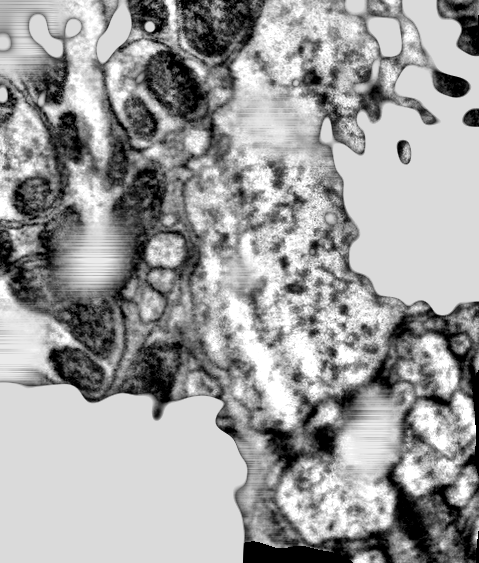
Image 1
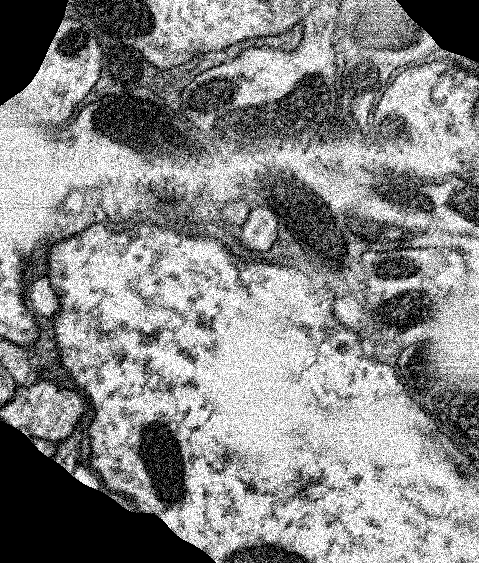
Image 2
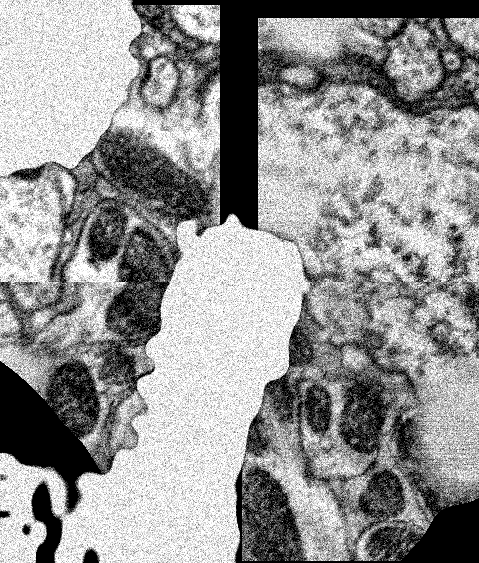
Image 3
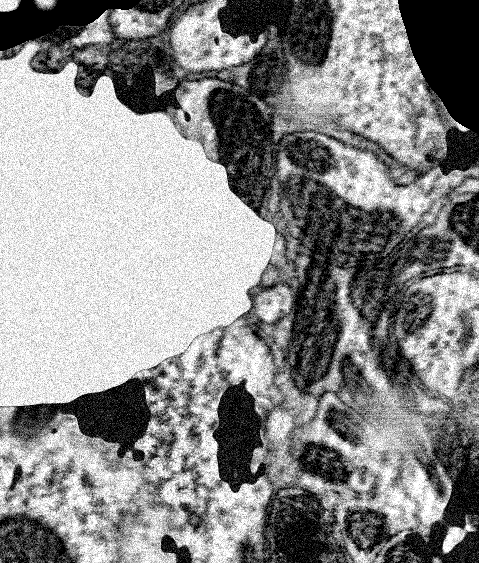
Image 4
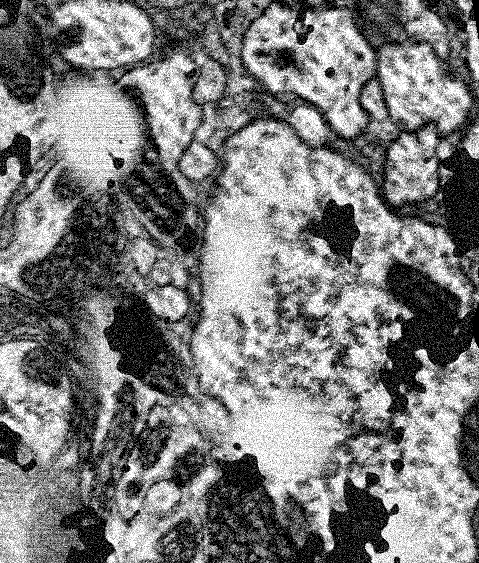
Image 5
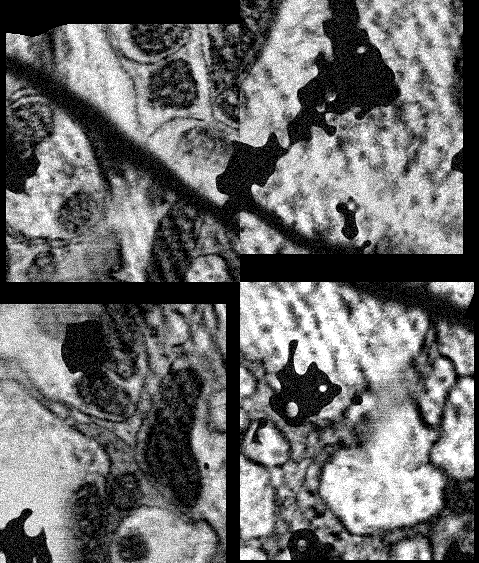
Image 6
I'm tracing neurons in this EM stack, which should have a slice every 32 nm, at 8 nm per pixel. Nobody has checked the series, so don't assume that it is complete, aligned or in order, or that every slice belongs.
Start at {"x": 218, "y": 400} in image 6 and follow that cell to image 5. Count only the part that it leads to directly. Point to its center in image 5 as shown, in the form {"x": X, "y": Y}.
{"x": 195, "y": 162}

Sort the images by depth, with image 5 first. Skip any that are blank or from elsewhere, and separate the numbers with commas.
5, 4, 2, 3, 1, 6

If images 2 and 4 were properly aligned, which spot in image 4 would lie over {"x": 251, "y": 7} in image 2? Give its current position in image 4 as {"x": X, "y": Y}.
{"x": 402, "y": 121}

